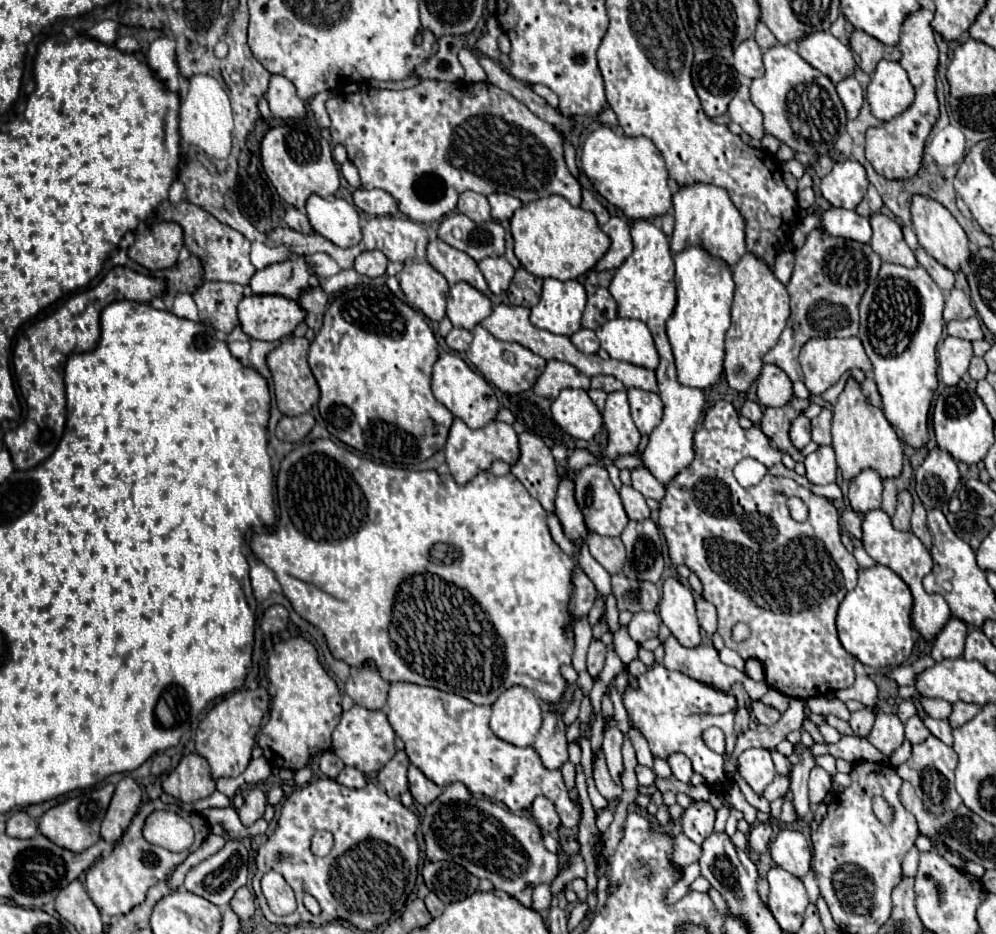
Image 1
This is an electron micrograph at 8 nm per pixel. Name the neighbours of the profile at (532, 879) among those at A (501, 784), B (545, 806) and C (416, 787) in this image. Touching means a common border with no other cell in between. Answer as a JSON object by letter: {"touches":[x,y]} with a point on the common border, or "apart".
{"A":{"touches":[481,795]},"B":{"touches":[537,826]},"C":{"touches":[435,798]}}

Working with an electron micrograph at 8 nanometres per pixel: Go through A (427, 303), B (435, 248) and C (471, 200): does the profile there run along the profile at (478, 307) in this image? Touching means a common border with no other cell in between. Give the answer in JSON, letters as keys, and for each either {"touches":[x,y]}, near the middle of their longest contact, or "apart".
{"A":{"touches":[446,301]},"B":{"touches":[471,286]},"C":"apart"}

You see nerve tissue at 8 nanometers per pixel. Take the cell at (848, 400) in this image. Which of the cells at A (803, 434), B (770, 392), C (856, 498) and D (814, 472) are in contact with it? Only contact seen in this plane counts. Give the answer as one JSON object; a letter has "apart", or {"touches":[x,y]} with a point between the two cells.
{"A":"apart","B":"apart","C":{"touches":[868,468]},"D":{"touches":[835,456]}}

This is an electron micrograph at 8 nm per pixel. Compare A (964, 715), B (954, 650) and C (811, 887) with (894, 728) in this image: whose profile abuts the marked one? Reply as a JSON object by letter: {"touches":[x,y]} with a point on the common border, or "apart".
{"A":"apart","B":"apart","C":"apart"}

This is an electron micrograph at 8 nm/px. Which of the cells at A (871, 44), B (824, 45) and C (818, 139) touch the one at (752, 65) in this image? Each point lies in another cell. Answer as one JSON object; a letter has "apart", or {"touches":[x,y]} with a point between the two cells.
{"A":"apart","B":"apart","C":{"touches":[763,66]}}

